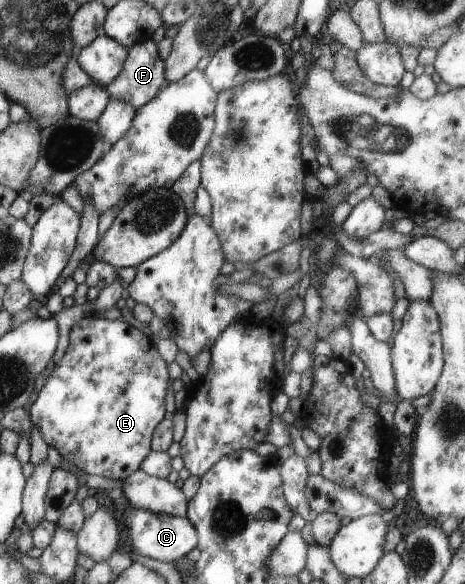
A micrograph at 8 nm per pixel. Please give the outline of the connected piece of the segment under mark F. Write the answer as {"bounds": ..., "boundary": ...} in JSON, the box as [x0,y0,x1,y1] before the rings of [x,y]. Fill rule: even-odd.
{"bounds":[107,37,165,110],"boundary":[[[150,37],[128,49],[122,72],[107,86],[110,99],[118,99],[136,110],[148,104],[164,88],[165,64]]]}

